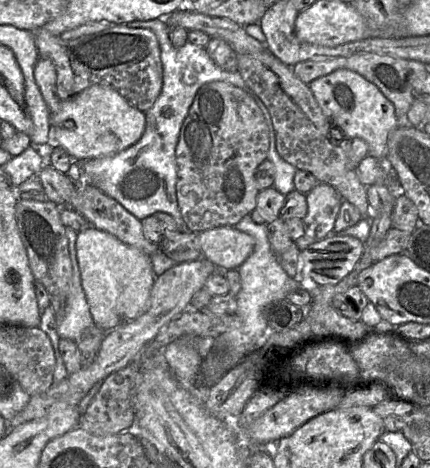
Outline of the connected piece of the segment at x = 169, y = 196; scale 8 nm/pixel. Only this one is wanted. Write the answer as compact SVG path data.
M159 18L146 21L136 20L126 25L131 28L149 29L156 35L163 67L162 90L154 105L144 112L146 116L145 130L135 144L113 155L86 161L74 160L75 163L79 164L88 183L118 201L139 220L143 220L156 212L164 212L171 215L179 226L184 226L176 195L175 150L180 129L198 89L209 82L225 81L247 92L264 115L269 130L267 159L275 166L273 187L284 196L295 189L294 175L298 169L286 162L277 152L275 130L269 111L260 98L246 85L238 71L229 72L221 69L209 57L205 47L194 45L189 41L182 47L174 47L169 38L169 27Z

